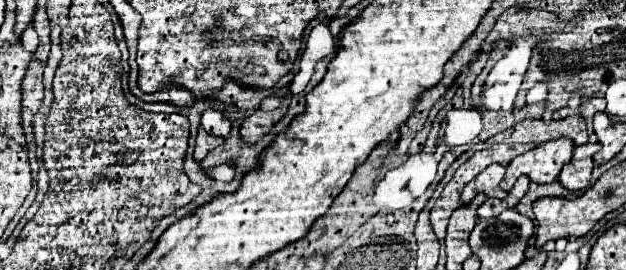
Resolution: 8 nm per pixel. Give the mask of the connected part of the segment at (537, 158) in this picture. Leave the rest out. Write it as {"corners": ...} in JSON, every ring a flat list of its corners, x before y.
{"corners":[[556,138,534,146,522,156,516,156,506,166,506,174,502,178,500,188,508,192,522,174,526,174,532,182,538,184,558,180,562,166,572,158,572,150,574,150,574,142,568,138]]}

